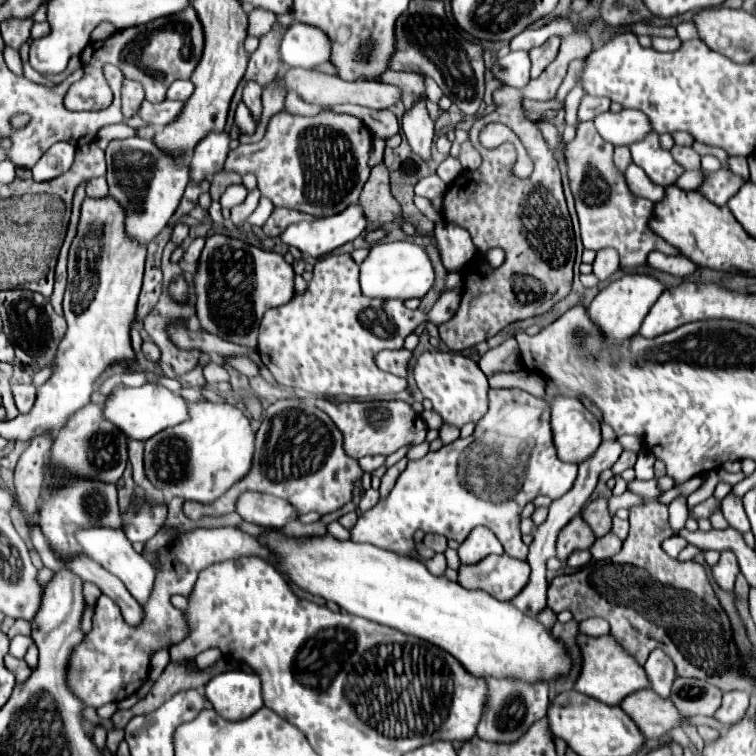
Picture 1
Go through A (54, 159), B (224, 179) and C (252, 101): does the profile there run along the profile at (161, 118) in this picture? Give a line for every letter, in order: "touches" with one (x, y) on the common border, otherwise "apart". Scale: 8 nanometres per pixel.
A: apart
B: apart
C: apart

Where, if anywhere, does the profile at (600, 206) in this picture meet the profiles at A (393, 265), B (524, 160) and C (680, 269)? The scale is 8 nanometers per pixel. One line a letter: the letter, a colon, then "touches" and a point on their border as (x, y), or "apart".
A: apart
B: apart
C: touches (660, 251)

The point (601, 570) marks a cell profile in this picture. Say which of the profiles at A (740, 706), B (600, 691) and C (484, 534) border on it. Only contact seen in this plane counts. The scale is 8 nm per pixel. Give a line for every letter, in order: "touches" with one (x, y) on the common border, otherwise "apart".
A: touches (738, 690)
B: touches (625, 649)
C: apart

